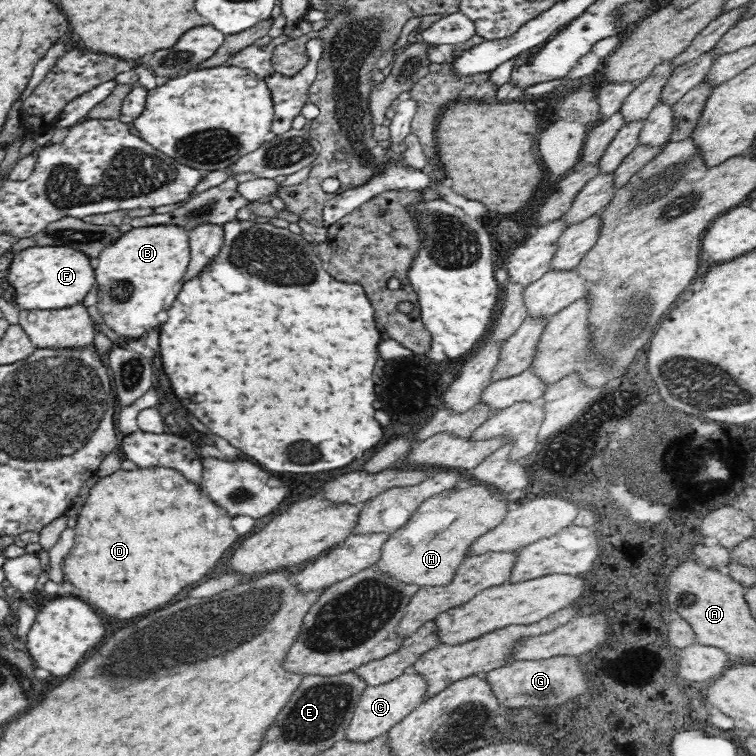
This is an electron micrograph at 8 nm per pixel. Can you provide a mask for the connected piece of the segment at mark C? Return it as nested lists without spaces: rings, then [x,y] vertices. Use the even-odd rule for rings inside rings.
[[[407,671],[402,676],[375,687],[367,686],[358,700],[354,716],[346,728],[344,739],[354,743],[367,743],[376,737],[386,734],[394,724],[398,724],[405,716],[425,701],[426,681]]]

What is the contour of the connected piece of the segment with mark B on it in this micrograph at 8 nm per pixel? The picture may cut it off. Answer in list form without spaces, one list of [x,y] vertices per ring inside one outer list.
[[[156,224],[140,228],[132,228],[118,238],[116,244],[110,244],[104,252],[100,252],[95,264],[95,279],[98,282],[96,304],[99,313],[102,314],[106,326],[118,332],[120,336],[128,339],[139,339],[150,328],[158,326],[154,324],[156,314],[164,308],[164,298],[168,292],[174,290],[174,284],[182,280],[186,266],[191,259],[191,249],[188,230],[177,224]]]

